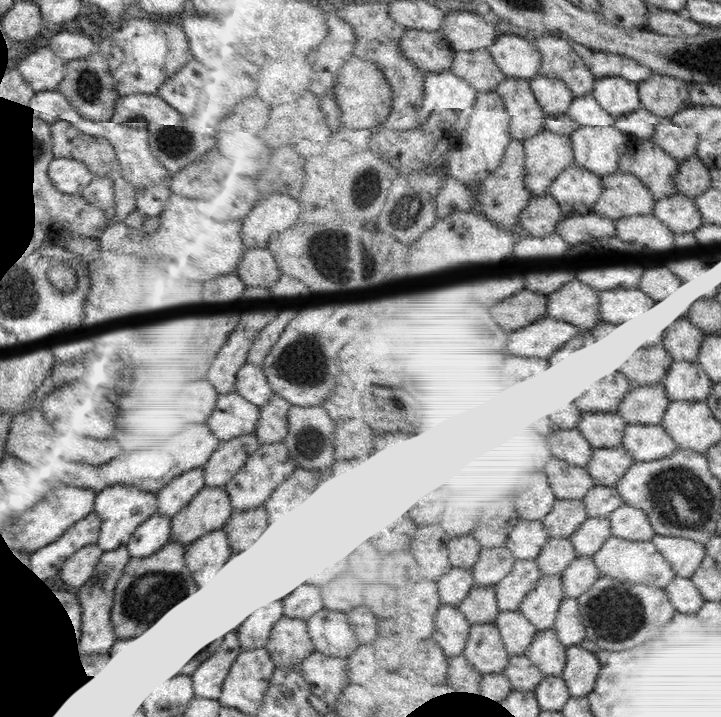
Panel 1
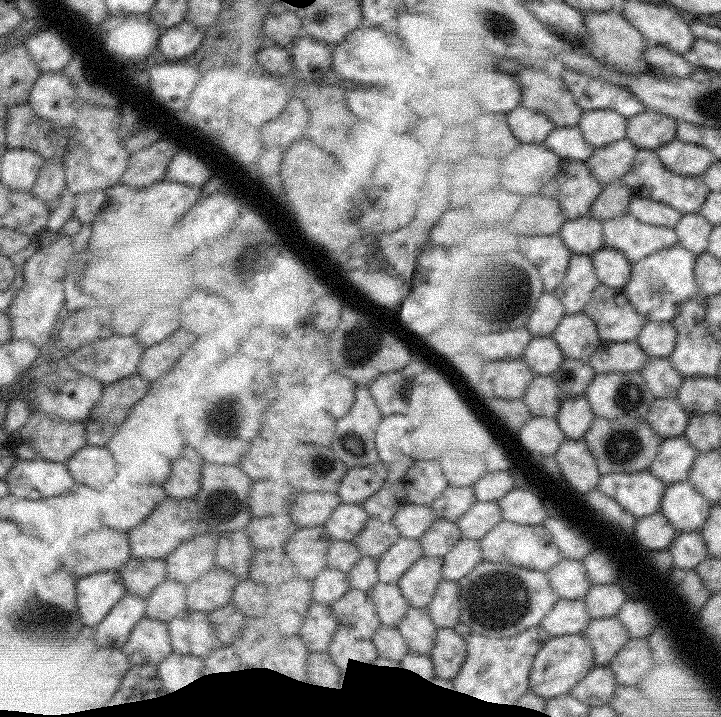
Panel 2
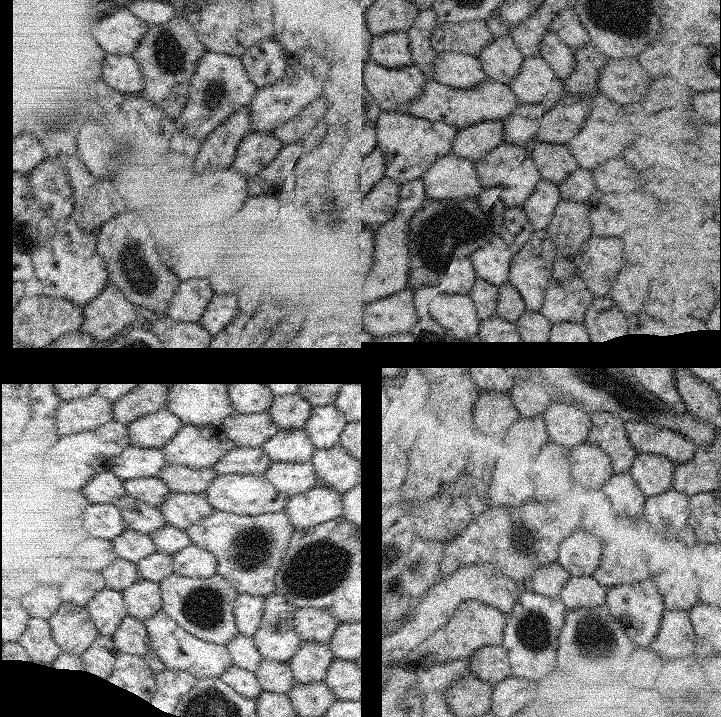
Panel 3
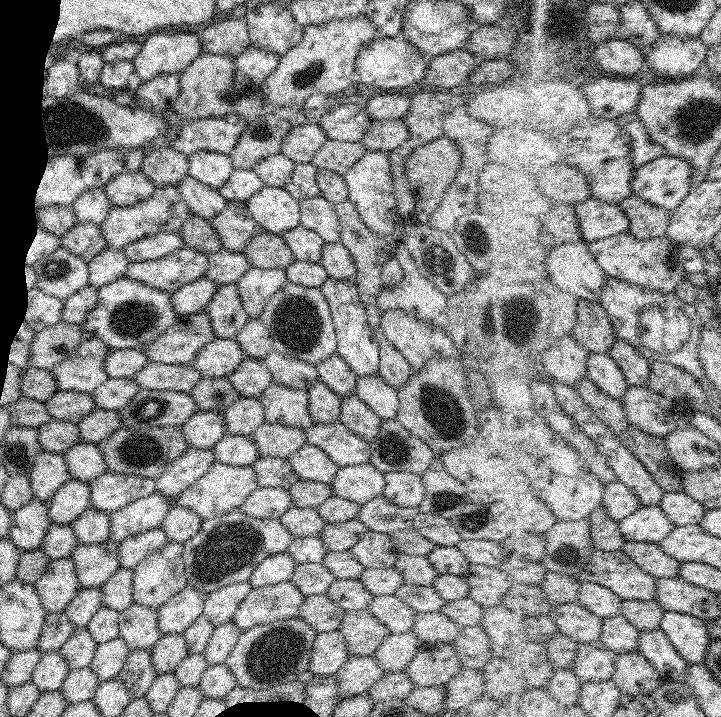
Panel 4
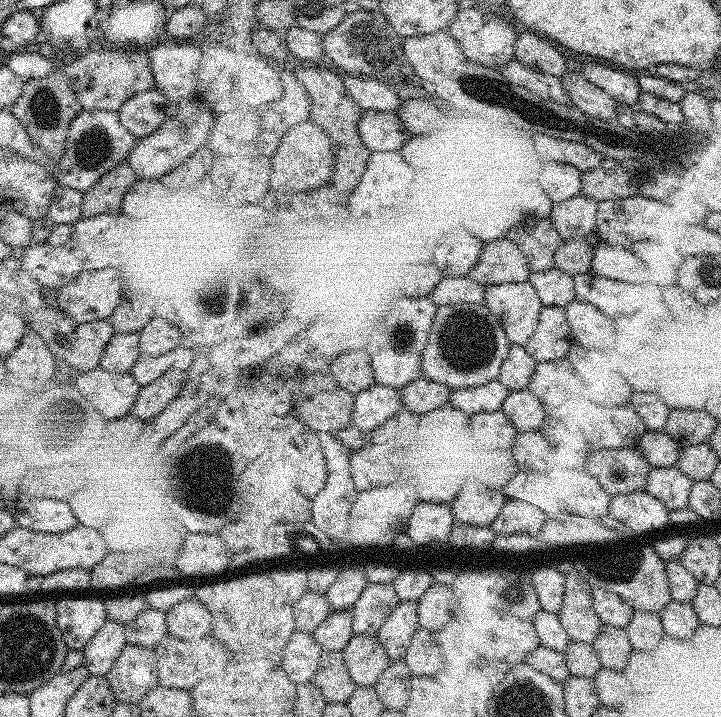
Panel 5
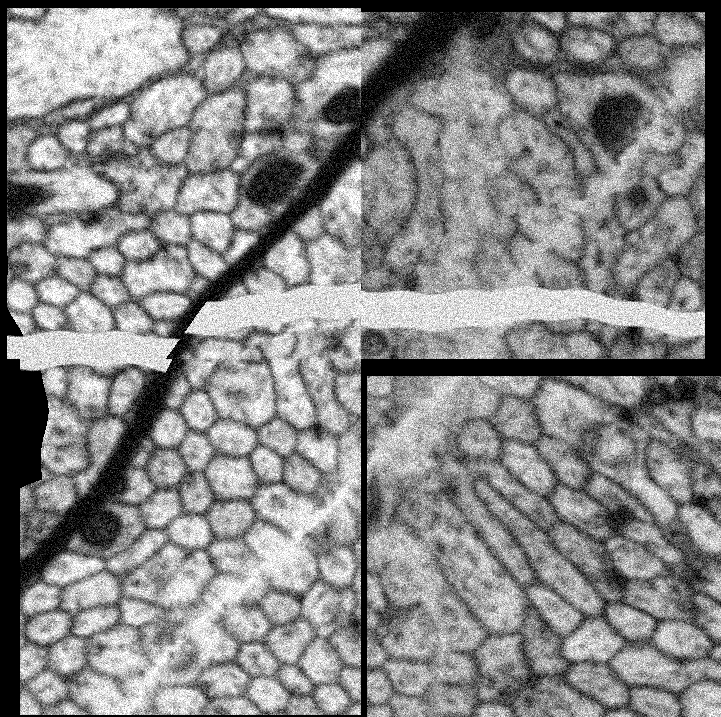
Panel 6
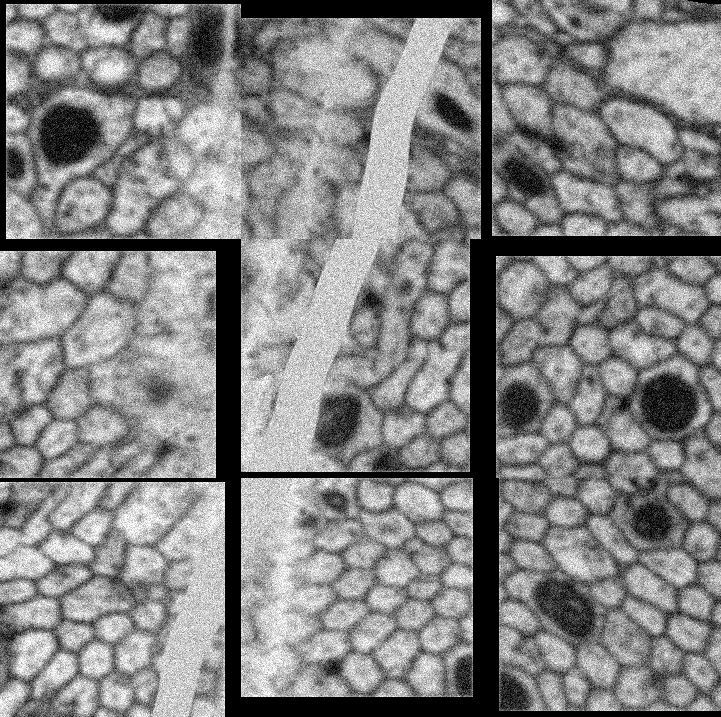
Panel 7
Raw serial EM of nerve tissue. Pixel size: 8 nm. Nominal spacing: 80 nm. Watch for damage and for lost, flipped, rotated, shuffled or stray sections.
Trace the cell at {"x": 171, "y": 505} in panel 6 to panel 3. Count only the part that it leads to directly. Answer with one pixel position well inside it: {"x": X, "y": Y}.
{"x": 327, "y": 425}

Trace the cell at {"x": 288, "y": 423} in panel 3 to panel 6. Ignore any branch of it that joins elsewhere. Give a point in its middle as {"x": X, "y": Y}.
{"x": 195, "y": 496}

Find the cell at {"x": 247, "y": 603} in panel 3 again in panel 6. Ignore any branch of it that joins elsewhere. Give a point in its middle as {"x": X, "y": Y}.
{"x": 178, "y": 705}

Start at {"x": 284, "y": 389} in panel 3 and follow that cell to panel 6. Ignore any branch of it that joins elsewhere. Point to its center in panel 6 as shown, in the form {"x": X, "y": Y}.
{"x": 193, "y": 449}

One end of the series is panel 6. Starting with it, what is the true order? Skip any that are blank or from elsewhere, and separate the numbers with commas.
6, 7, 4, 2, 1, 5, 3

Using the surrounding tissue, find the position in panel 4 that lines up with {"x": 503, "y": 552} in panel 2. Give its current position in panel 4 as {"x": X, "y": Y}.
{"x": 280, "y": 609}

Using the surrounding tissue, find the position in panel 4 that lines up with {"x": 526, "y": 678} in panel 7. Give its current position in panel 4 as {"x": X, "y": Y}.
{"x": 253, "y": 631}

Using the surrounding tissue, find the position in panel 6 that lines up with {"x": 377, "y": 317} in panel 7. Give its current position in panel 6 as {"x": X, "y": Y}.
{"x": 326, "y": 351}

